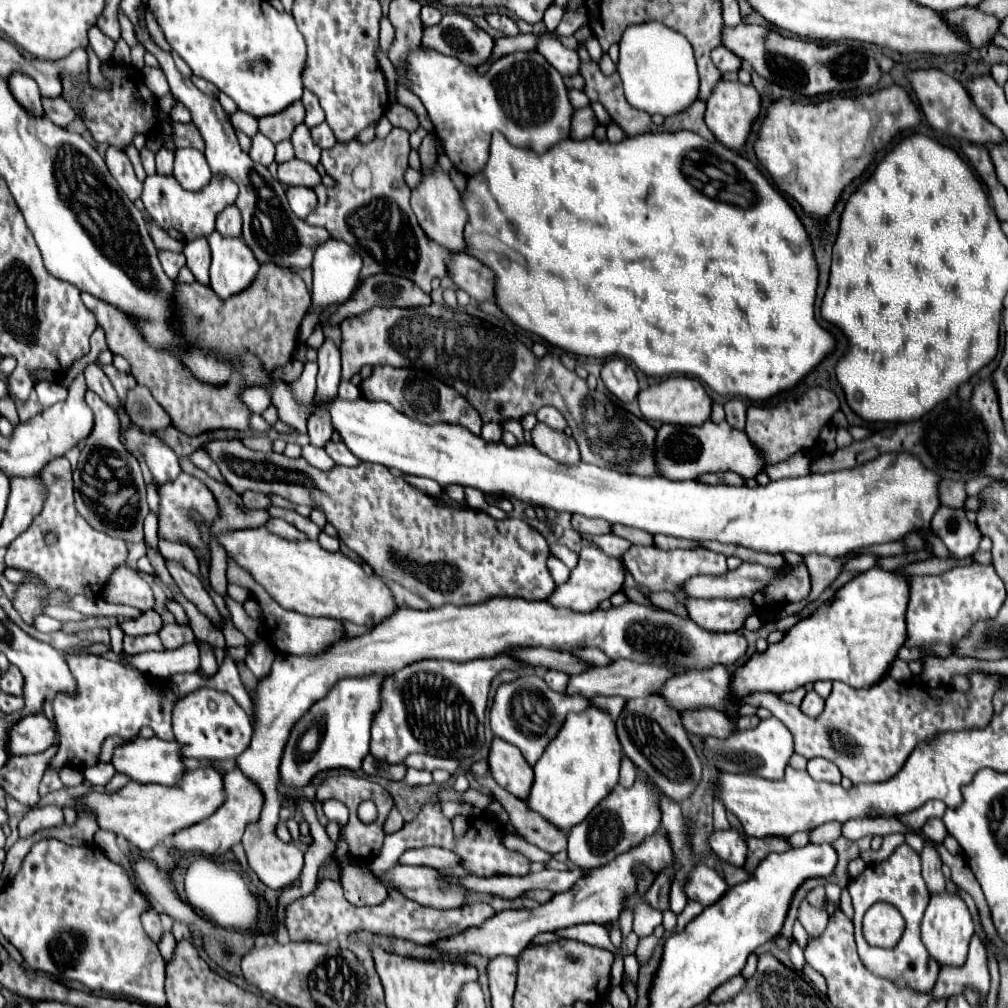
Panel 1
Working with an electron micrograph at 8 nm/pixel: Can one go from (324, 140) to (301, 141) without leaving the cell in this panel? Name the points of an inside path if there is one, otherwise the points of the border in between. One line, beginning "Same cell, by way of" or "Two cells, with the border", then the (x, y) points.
Two cells, with the border (310, 129), (312, 139), (316, 142), (316, 145), (318, 145), (318, 147), (320, 147), (321, 150)

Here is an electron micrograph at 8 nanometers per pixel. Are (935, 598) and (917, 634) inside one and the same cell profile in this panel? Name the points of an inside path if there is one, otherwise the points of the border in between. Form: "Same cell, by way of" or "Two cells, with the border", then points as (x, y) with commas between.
Same cell, by way of (931, 617)

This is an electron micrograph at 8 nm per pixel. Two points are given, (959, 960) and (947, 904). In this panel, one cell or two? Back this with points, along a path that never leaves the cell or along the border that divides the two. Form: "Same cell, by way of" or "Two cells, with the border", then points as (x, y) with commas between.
Same cell, by way of (951, 932)

